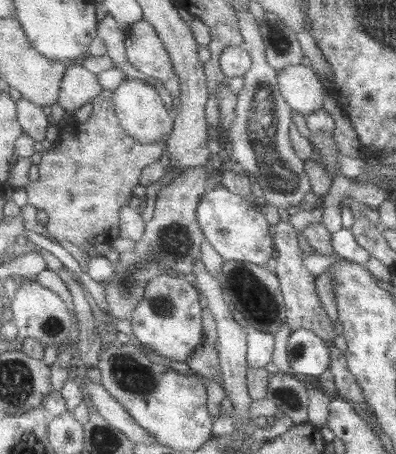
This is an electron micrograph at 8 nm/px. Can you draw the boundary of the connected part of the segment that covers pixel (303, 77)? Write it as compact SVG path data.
M305 62L284 66L276 75L280 97L293 114L306 116L322 106L322 84Z

